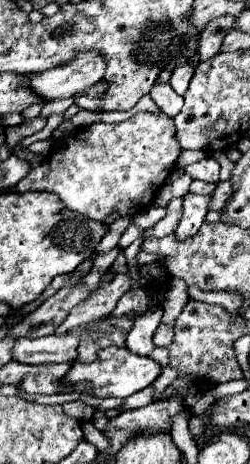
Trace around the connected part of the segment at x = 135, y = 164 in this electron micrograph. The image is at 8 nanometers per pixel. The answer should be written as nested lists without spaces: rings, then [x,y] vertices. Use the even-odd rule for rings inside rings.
[[[137,113],[123,123],[91,123],[57,139],[52,155],[19,181],[17,191],[55,193],[67,209],[111,225],[115,219],[135,215],[153,203],[179,153],[173,119],[165,113]]]

